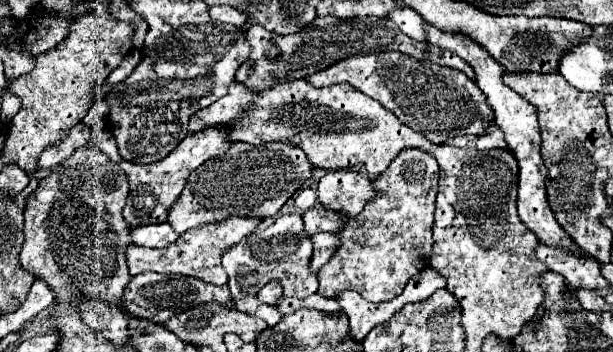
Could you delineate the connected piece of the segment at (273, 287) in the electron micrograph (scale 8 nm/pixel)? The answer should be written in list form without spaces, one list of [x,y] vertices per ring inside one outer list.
[[[269,282],[269,286],[263,286],[263,290],[259,292],[261,302],[277,302],[279,298],[281,298],[281,290],[277,282]]]

